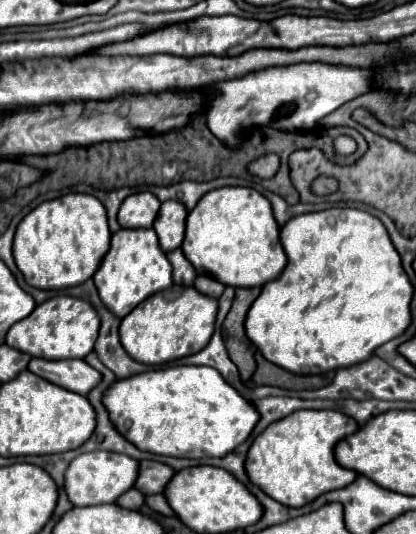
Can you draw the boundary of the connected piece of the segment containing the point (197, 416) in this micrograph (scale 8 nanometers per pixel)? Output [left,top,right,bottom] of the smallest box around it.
[102,365,258,457]

